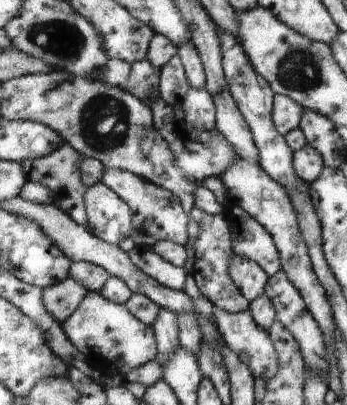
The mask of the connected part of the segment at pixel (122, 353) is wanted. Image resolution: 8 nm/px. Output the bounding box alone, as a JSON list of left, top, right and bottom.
[62,291,158,373]

